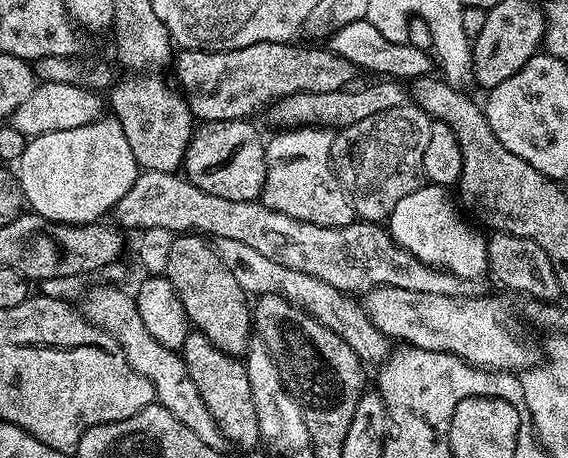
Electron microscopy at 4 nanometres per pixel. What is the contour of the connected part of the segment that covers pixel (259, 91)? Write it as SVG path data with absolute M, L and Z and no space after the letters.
M279 41L278 43L254 43L250 47L238 47L226 51L210 51L209 49L181 48L175 54L176 77L180 80L179 92L184 94L184 102L190 107L193 118L197 122L216 120L245 120L255 118L256 112L267 110L281 97L289 97L295 93L325 93L345 88L358 76L356 66L351 65L342 55L333 53L331 48L311 49L308 45L296 45Z

